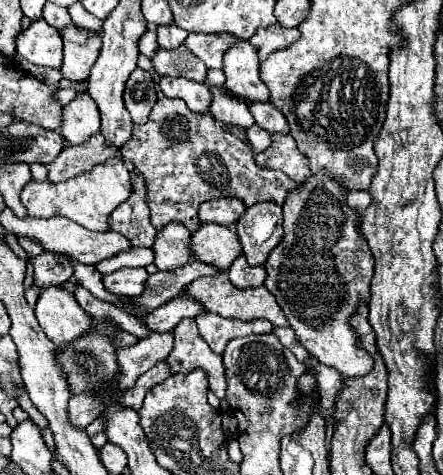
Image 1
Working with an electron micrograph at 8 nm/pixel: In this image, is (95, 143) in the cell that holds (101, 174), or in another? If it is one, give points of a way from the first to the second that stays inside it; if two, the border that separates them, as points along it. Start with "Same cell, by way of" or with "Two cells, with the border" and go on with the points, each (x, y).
Two cells, with the border (47, 180), (50, 183), (68, 181), (68, 179), (72, 179), (76, 175), (91, 171), (96, 165), (105, 163), (108, 159), (114, 158), (119, 154)

